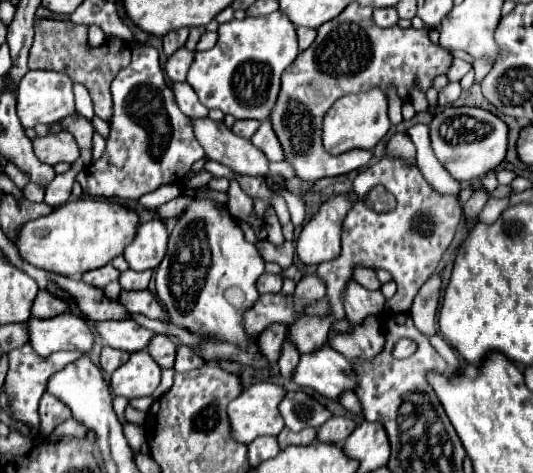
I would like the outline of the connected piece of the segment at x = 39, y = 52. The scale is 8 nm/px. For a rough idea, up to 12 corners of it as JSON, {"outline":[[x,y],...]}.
{"outline":[[38,19],[30,69],[82,83],[94,113],[112,117],[110,83],[130,47],[106,37],[90,47],[86,25]]}

